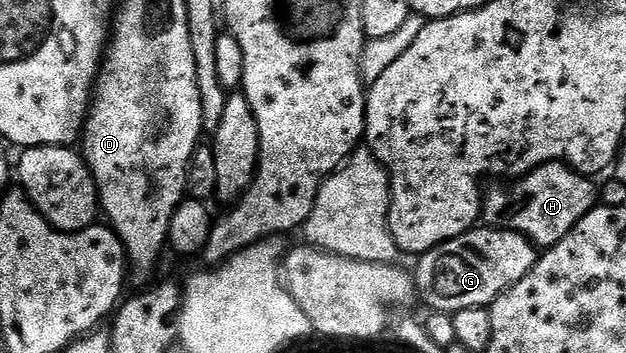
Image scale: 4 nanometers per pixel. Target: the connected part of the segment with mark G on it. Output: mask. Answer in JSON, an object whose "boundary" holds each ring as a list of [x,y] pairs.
{"boundary":[[[474,227],[420,254],[415,268],[417,297],[438,313],[458,313],[463,307],[488,307],[500,293],[519,283],[539,256],[538,246],[511,228]]]}

